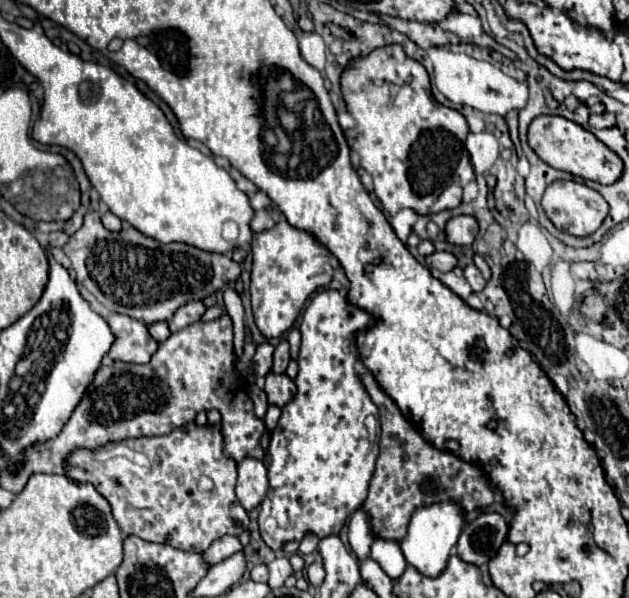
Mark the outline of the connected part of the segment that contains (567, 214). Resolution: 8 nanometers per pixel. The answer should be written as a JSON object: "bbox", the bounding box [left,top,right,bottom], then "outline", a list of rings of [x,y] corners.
{"bbox":[541,180,609,236],"outline":[[[557,180],[557,182],[549,184],[543,194],[541,206],[557,228],[561,228],[563,232],[575,234],[575,236],[593,234],[603,224],[603,220],[609,212],[609,204],[597,190],[593,190],[581,182],[575,182],[575,180]]]}

